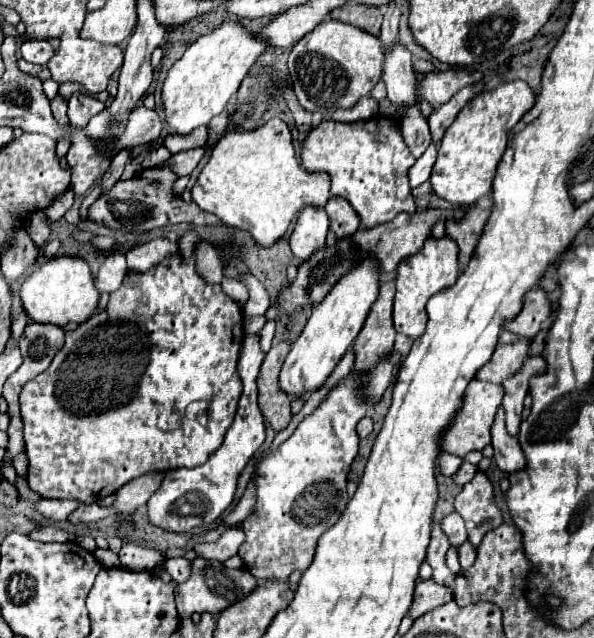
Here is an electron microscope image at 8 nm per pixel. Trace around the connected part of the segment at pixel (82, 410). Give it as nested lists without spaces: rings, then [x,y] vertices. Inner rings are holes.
[[[180,253],[166,257],[164,261],[160,261],[158,265],[150,267],[148,271],[140,273],[140,271],[128,271],[124,277],[124,283],[118,291],[110,293],[110,301],[108,307],[102,313],[94,313],[88,321],[84,321],[82,325],[78,325],[76,329],[66,333],[66,345],[56,353],[52,365],[40,373],[38,377],[34,377],[32,381],[28,381],[22,387],[20,393],[20,415],[22,415],[22,423],[24,423],[24,441],[26,441],[26,455],[28,455],[28,485],[32,491],[40,493],[46,499],[76,499],[80,503],[92,503],[98,501],[102,497],[108,497],[112,493],[116,493],[122,485],[126,485],[128,481],[152,473],[152,471],[170,471],[170,469],[180,469],[180,467],[196,467],[196,465],[204,465],[210,457],[210,453],[214,453],[214,449],[218,449],[218,445],[222,445],[222,439],[228,431],[228,427],[234,421],[234,413],[238,407],[238,397],[242,393],[242,381],[236,373],[236,363],[238,363],[238,355],[240,355],[240,347],[244,341],[244,327],[242,327],[242,307],[228,297],[222,291],[220,283],[208,283],[198,271],[196,271],[196,253],[192,253],[190,257],[184,257]],[[192,401],[206,401],[208,403],[208,423],[200,425],[196,421],[190,421],[184,417],[184,411],[188,407],[188,403]]]

